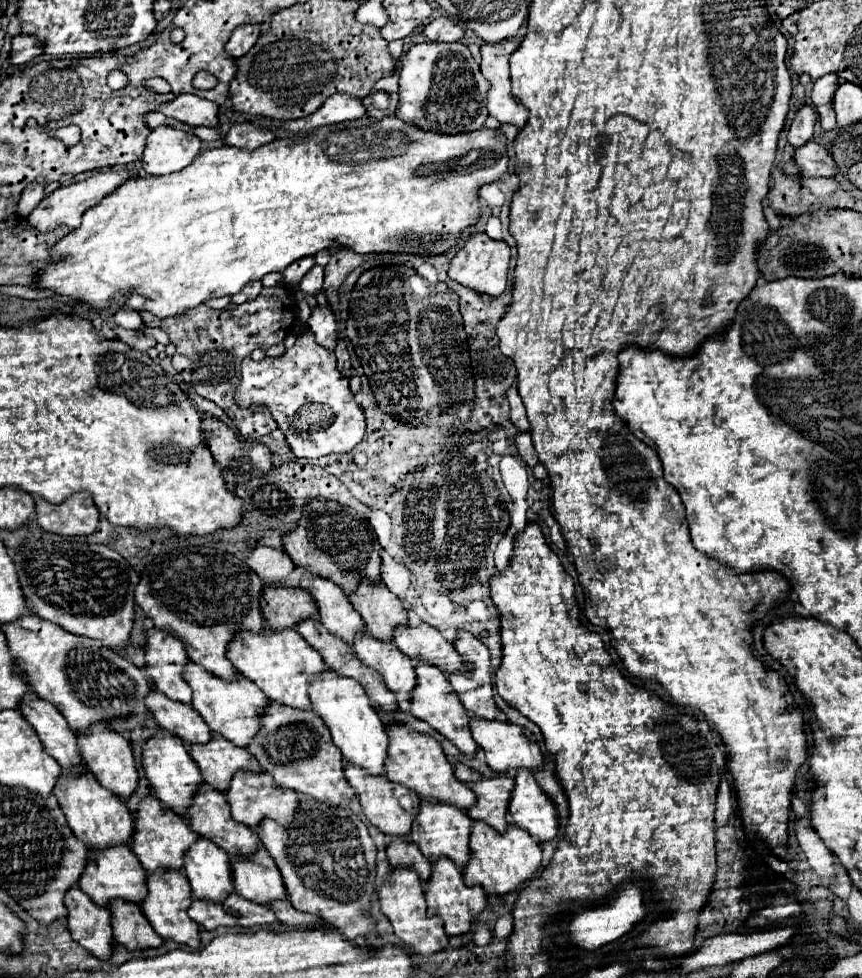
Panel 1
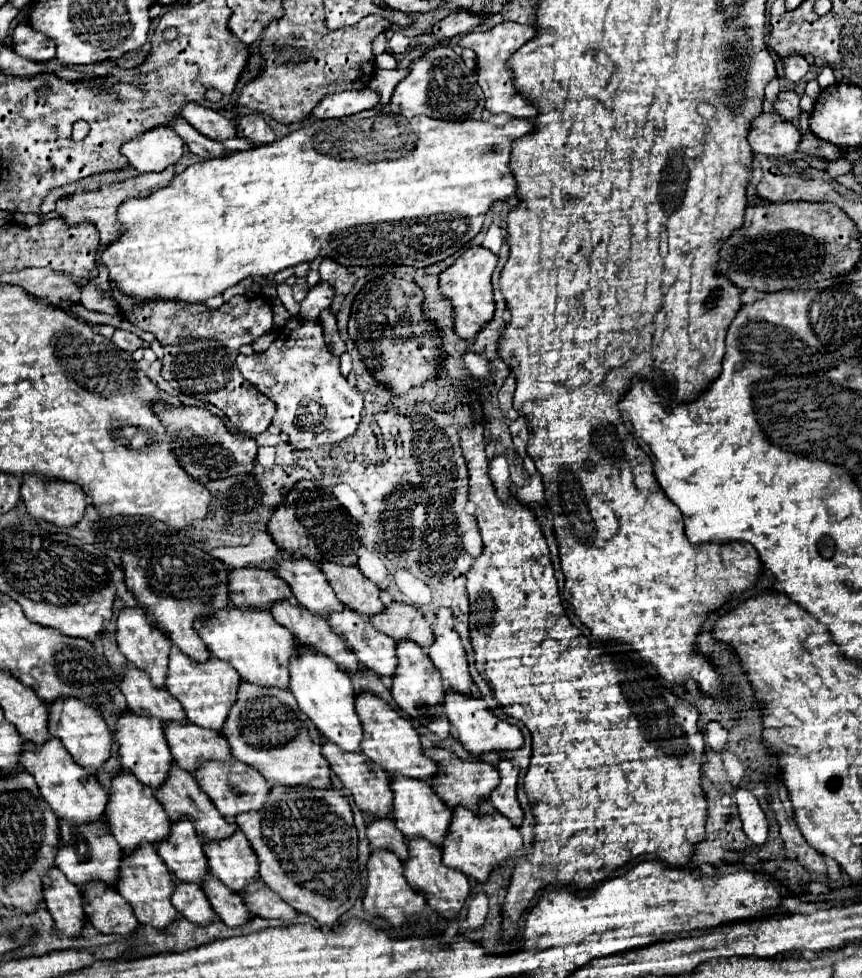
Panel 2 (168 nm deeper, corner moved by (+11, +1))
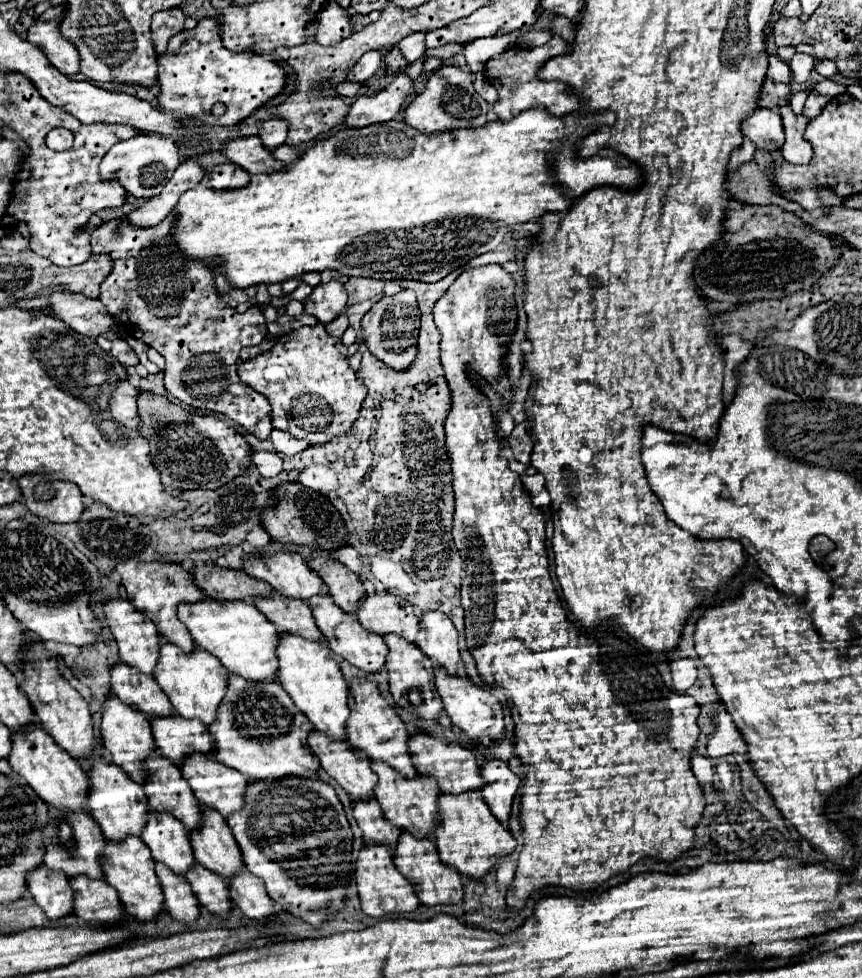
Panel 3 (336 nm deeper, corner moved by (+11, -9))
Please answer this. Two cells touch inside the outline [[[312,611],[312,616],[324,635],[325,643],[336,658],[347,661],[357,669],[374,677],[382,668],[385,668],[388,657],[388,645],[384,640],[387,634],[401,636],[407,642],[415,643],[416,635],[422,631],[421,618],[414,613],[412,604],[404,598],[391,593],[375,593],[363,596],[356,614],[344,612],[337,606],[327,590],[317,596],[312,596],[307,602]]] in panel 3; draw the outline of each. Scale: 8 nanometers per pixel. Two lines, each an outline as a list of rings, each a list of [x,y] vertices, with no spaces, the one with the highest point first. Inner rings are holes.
[[[327,590],[322,594],[312,596],[311,601],[307,603],[311,608],[316,625],[324,635],[327,647],[332,650],[336,658],[349,662],[370,677],[374,677],[373,674],[378,675],[380,670],[385,668],[389,648],[383,636],[364,629],[357,616],[344,612],[340,606],[337,606]]]
[[[375,593],[374,595],[362,597],[355,616],[357,616],[364,629],[372,631],[374,634],[383,637],[387,634],[396,634],[396,636],[401,636],[407,642],[415,643],[416,635],[422,631],[422,624],[421,618],[416,616],[412,607],[412,604],[400,596],[391,593]]]

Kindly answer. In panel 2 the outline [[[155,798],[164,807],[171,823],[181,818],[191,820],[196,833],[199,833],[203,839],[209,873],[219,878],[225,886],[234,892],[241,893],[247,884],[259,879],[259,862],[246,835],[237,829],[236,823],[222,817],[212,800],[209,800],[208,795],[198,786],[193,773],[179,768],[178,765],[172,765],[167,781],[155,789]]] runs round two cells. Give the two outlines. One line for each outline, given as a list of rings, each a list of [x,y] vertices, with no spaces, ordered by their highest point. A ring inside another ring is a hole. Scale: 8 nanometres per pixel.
[[[172,765],[167,781],[155,789],[155,798],[164,807],[171,823],[181,820],[181,818],[191,820],[196,833],[199,833],[202,839],[223,840],[232,836],[233,832],[237,832],[236,823],[222,817],[212,800],[209,800],[208,795],[198,786],[193,773],[179,768],[178,765]]]
[[[240,829],[226,839],[203,839],[203,843],[209,873],[229,889],[241,893],[247,884],[259,879],[257,856]]]

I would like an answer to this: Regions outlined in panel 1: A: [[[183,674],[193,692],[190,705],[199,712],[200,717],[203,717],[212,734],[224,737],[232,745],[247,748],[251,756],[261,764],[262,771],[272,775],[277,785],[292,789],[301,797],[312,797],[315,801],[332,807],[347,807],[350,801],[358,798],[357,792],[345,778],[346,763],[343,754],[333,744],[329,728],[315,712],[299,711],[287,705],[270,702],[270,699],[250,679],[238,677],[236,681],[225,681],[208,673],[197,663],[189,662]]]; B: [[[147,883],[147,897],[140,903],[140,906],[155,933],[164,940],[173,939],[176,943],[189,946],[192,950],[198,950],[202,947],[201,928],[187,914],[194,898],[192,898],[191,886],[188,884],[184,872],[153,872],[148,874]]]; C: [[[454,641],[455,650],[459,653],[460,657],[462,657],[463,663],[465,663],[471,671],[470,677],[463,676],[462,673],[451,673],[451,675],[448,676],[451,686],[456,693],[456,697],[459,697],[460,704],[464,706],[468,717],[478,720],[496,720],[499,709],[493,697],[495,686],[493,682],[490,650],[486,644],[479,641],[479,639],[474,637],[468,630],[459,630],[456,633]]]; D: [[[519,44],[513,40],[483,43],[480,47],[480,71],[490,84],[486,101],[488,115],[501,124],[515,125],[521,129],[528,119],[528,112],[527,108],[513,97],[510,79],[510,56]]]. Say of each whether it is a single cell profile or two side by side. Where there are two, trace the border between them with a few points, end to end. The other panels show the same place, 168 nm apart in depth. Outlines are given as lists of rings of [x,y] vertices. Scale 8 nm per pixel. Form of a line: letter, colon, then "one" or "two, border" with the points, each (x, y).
A: two, border (269, 701), (263, 714), (261, 725), (248, 747)
B: one
C: one
D: one

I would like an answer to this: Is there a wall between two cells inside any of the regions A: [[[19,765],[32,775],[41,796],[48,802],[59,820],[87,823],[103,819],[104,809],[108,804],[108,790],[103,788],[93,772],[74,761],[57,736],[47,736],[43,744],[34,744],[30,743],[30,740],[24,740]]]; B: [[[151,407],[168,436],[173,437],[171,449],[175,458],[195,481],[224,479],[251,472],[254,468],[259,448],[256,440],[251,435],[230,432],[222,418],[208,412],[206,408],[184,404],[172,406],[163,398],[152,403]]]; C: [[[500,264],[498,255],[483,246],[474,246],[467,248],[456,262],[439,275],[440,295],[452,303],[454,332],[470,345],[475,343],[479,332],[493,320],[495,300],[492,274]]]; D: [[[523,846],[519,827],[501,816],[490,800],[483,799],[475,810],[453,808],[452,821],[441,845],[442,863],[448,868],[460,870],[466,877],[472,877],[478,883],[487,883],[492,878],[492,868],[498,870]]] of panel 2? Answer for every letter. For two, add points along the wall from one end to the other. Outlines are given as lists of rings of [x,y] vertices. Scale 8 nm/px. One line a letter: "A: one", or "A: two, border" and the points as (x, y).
A: one
B: one
C: one
D: one

